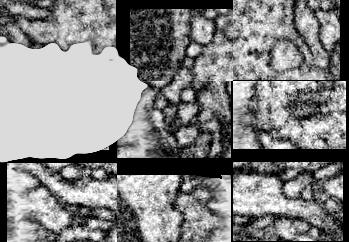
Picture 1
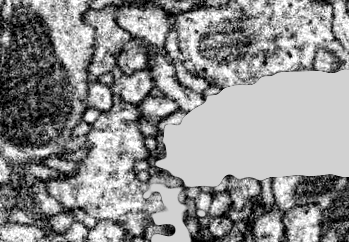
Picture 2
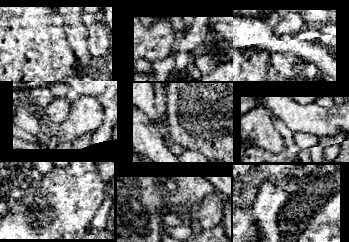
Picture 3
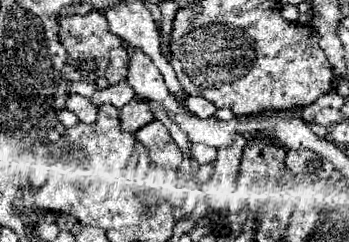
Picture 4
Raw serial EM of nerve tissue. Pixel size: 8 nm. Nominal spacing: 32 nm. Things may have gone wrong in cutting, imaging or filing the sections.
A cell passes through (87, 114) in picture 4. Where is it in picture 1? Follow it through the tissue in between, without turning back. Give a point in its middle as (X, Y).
(202, 30)

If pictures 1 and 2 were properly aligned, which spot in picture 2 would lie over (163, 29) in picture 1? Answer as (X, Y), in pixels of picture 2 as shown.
(61, 95)

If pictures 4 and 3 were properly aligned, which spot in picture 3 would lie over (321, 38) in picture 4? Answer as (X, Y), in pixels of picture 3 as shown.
(63, 20)

